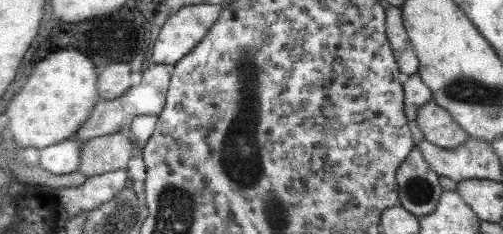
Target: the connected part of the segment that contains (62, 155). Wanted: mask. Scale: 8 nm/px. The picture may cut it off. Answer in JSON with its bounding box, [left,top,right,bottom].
[40,139,83,175]

